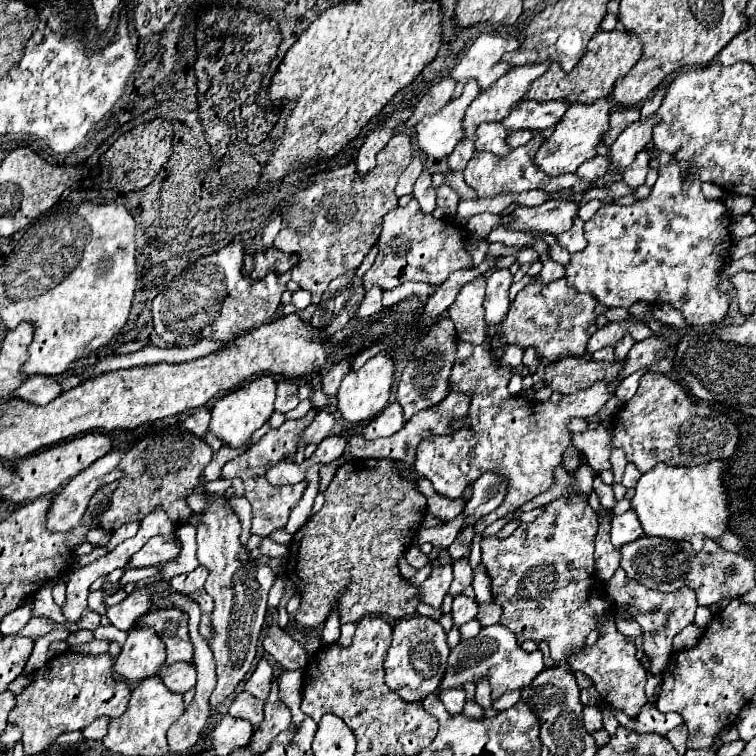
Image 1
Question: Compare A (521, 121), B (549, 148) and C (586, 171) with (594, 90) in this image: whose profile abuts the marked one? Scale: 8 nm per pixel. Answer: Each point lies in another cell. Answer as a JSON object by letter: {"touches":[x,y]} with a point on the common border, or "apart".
{"A":{"touches":[546,101]},"B":{"touches":[589,103]},"C":"apart"}

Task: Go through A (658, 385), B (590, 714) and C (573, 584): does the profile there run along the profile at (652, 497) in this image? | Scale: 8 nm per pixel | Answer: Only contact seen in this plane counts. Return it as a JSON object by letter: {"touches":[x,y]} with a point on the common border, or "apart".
{"A":{"touches":[681,465]},"B":"apart","C":"apart"}

